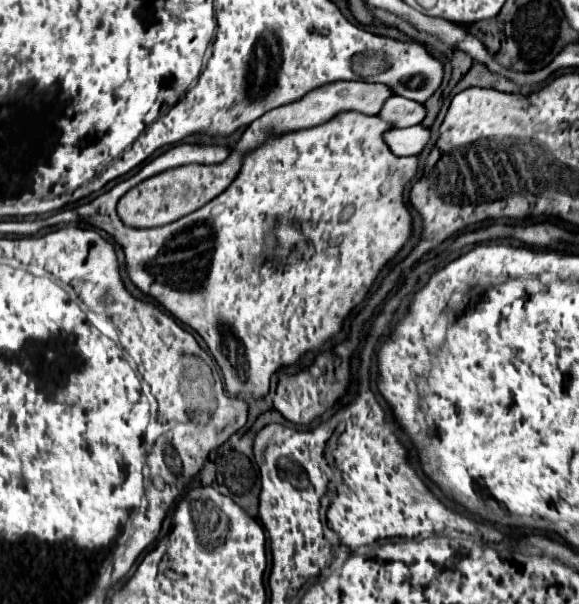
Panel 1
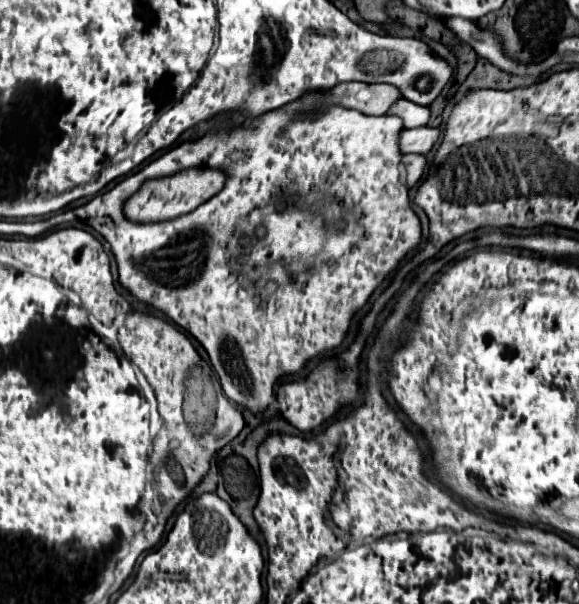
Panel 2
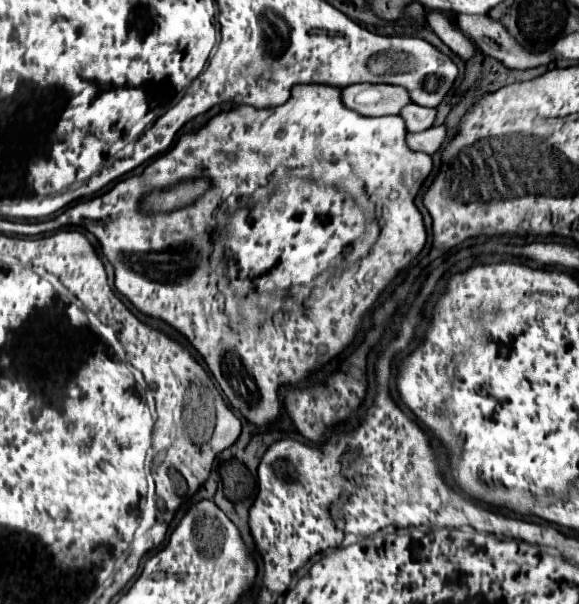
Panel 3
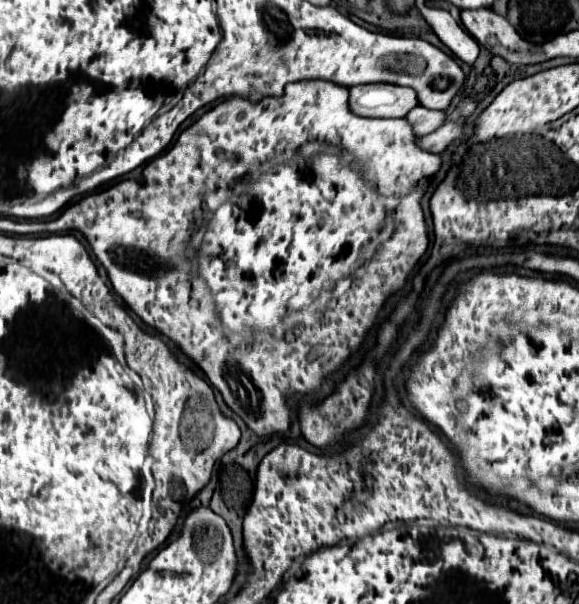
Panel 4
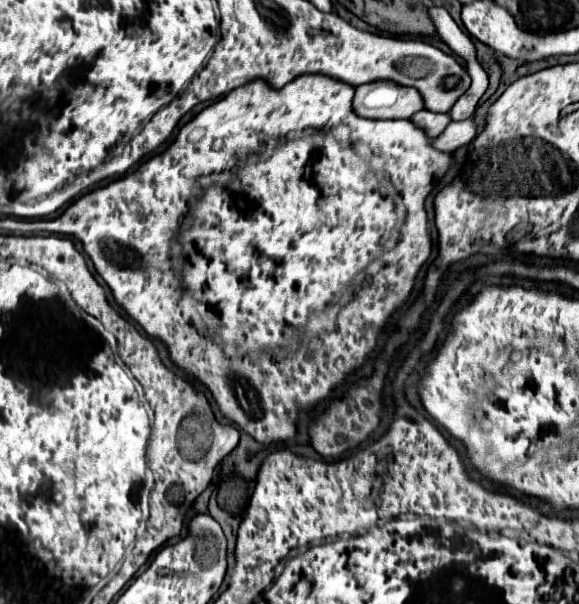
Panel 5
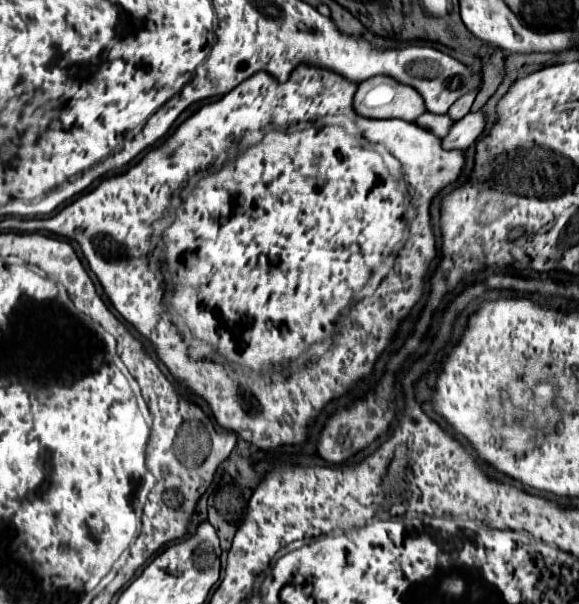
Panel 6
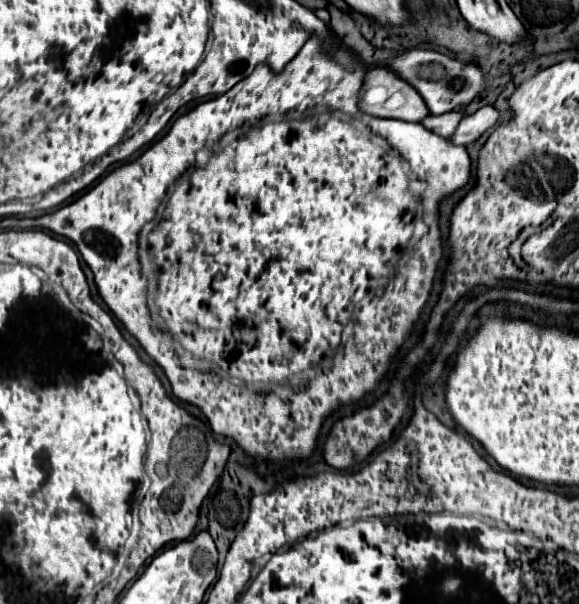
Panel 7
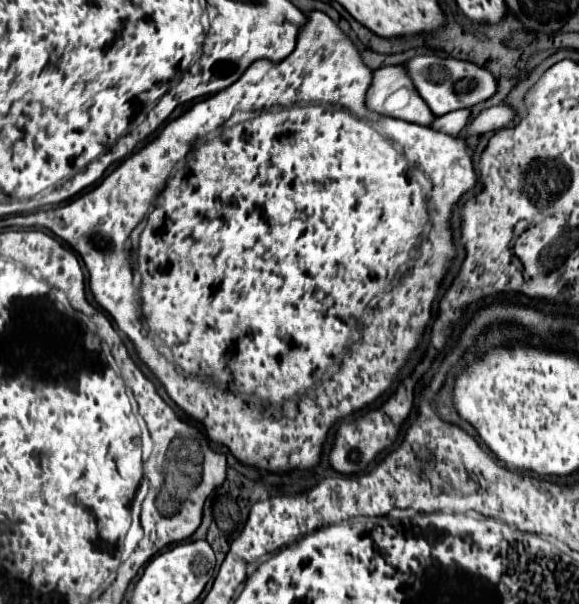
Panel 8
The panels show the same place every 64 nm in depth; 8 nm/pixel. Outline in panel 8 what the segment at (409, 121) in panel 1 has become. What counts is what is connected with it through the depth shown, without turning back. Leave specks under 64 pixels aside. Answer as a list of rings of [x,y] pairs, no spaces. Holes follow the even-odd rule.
[[[454,110],[450,114],[438,116],[432,122],[432,128],[450,136],[458,136],[468,126],[468,122],[470,122],[470,110]]]

